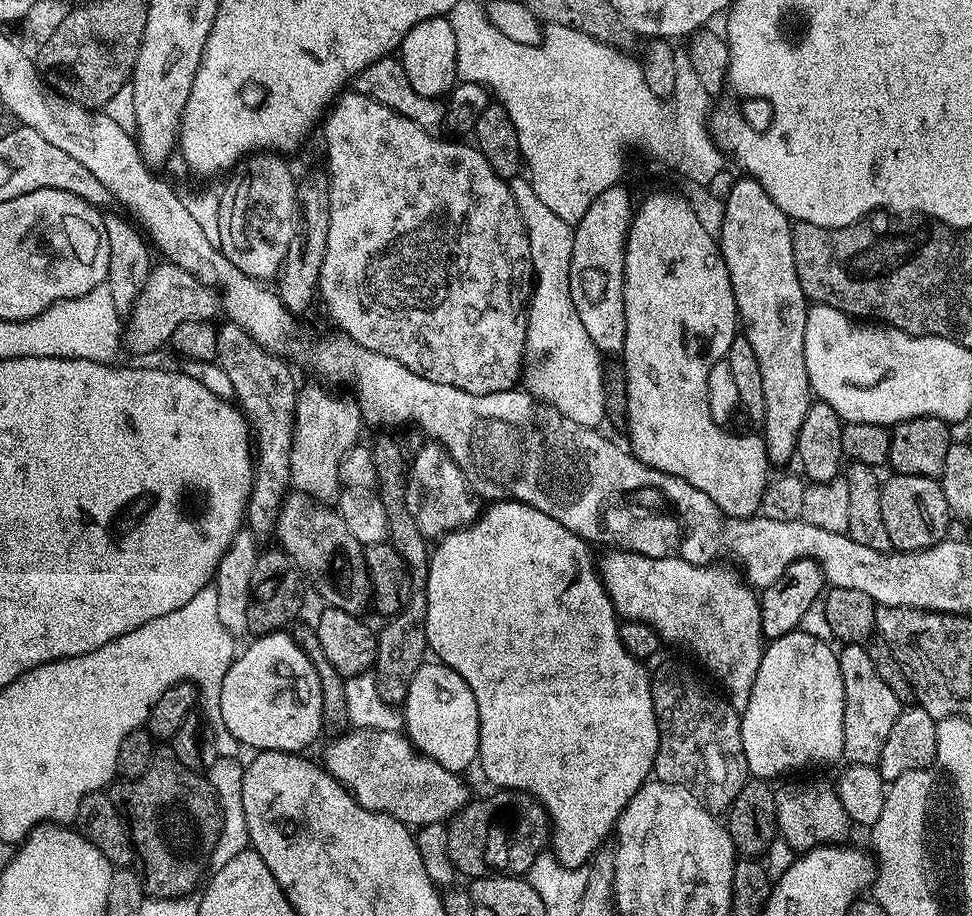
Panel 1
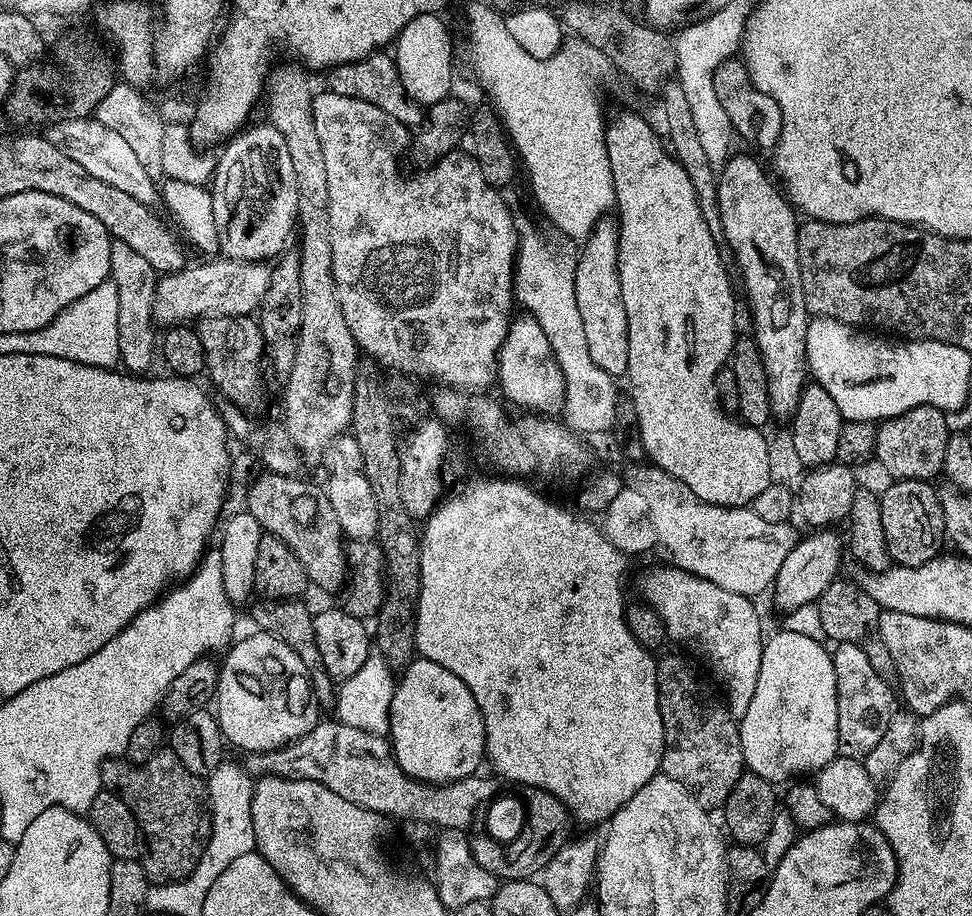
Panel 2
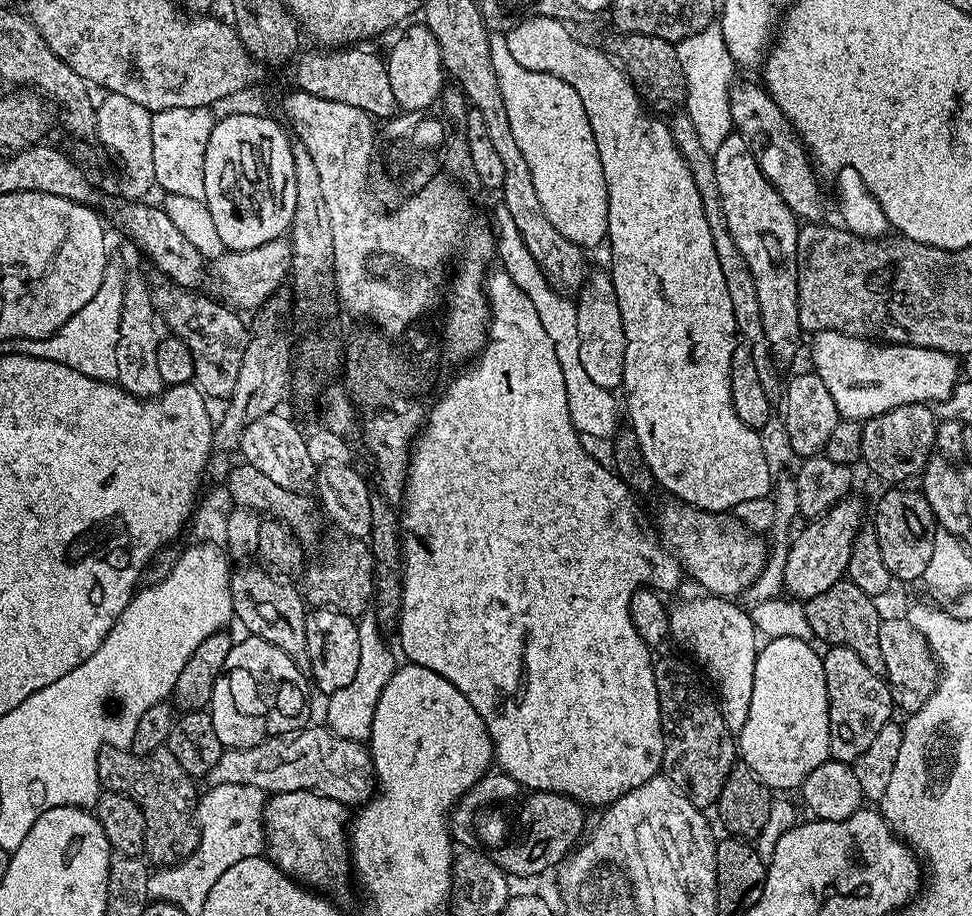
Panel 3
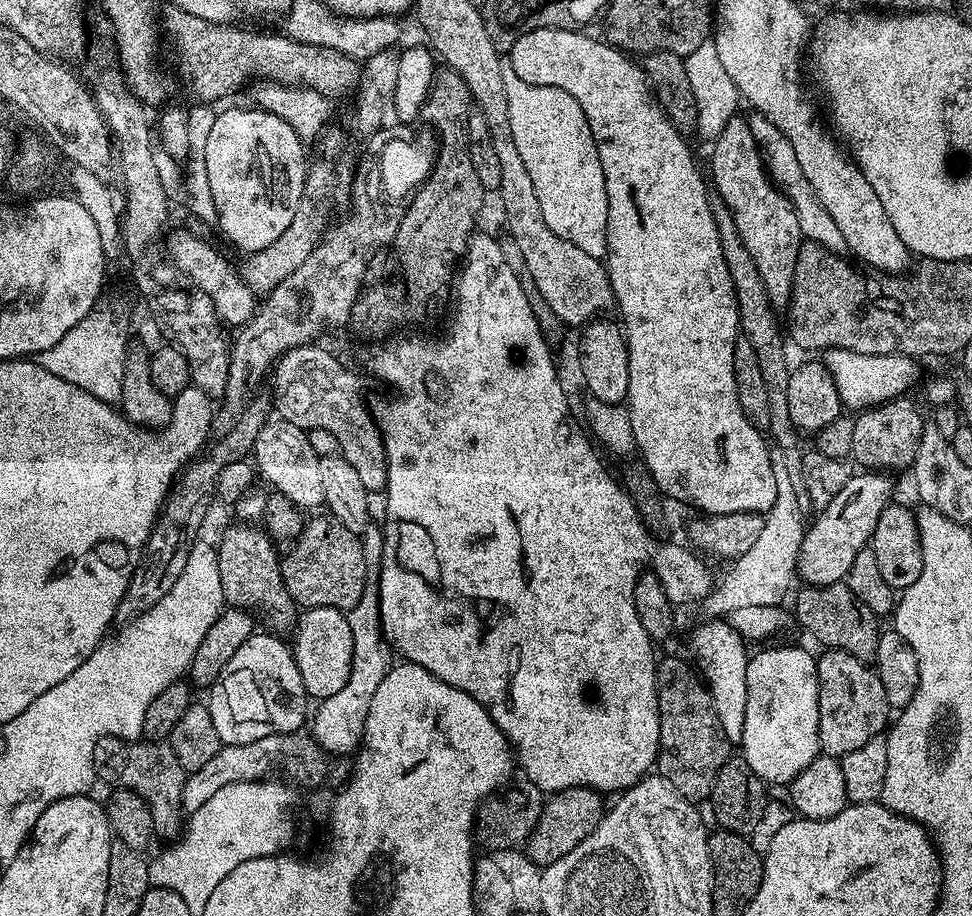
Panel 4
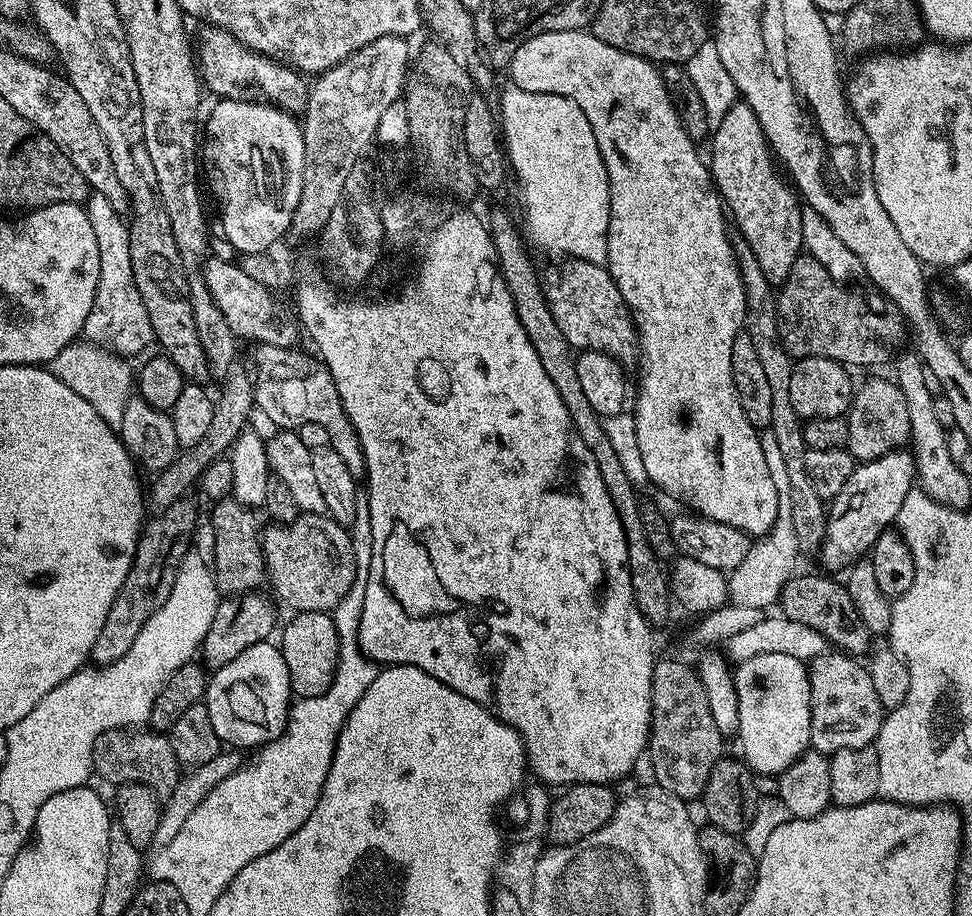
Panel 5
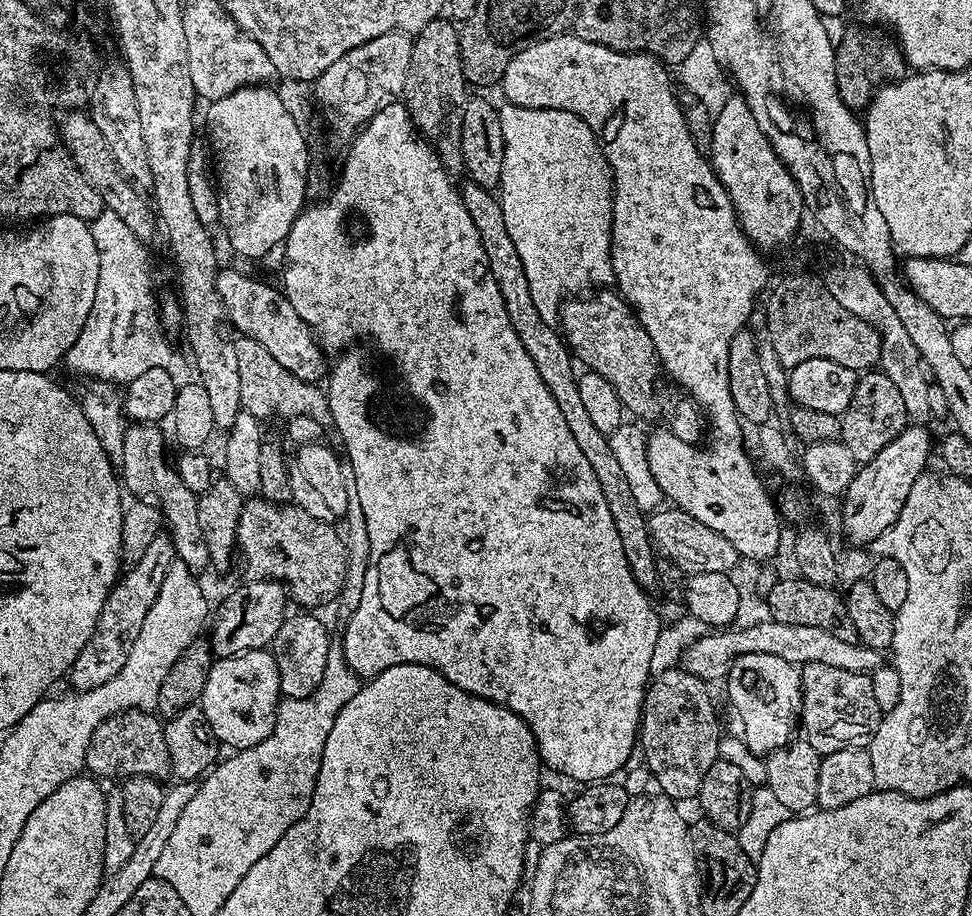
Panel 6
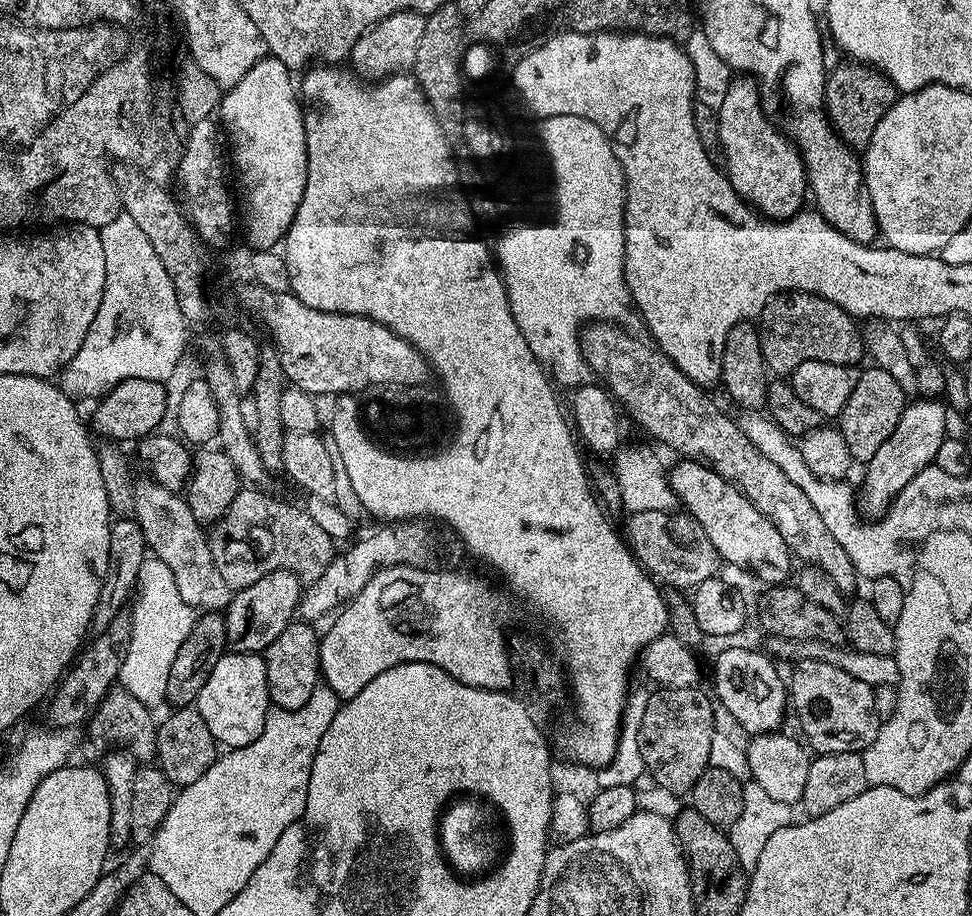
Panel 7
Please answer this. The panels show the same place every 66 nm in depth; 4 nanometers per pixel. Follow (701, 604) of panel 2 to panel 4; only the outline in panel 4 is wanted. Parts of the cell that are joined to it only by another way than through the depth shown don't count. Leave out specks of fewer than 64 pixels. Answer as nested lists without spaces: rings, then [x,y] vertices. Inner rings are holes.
[[[705,619],[692,632],[692,652],[696,655],[695,667],[708,686],[718,714],[718,726],[726,734],[729,745],[742,745],[742,730],[746,730],[746,666],[750,659],[749,645],[744,637],[732,629],[727,619]]]

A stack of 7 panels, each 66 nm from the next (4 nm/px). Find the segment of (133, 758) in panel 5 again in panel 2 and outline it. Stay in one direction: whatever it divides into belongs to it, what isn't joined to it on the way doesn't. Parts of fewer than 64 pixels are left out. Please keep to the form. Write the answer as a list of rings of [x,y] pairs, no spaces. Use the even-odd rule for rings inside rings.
[[[161,750],[145,764],[129,764],[124,758],[105,760],[100,765],[100,782],[103,791],[117,793],[123,798],[138,822],[146,853],[142,863],[149,881],[185,880],[194,866],[198,866],[198,858],[202,858],[212,833],[205,781],[186,770],[172,751]]]

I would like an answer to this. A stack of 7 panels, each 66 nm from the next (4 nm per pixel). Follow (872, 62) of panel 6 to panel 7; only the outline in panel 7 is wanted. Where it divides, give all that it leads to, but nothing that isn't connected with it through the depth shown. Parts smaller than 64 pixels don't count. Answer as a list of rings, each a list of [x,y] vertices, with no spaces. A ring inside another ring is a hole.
[[[844,62],[827,73],[824,82],[824,103],[828,119],[832,121],[841,140],[853,150],[867,148],[874,134],[874,126],[882,120],[882,114],[893,104],[898,95],[896,87],[884,77],[884,73],[859,62]]]

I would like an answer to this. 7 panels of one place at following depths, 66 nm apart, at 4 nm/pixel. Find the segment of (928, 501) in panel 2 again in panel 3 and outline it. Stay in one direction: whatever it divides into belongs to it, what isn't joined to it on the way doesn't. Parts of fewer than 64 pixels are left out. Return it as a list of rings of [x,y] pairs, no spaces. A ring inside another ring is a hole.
[[[892,486],[876,504],[874,527],[878,534],[878,546],[882,550],[882,562],[890,570],[893,581],[917,580],[930,566],[930,554],[934,554],[934,538],[938,525],[930,510],[930,502],[919,491],[907,492],[907,487]]]

